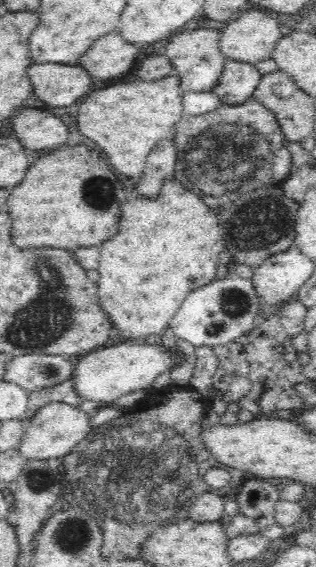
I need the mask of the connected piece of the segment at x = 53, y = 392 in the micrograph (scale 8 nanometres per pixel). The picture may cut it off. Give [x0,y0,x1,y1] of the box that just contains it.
[20,378,82,430]

